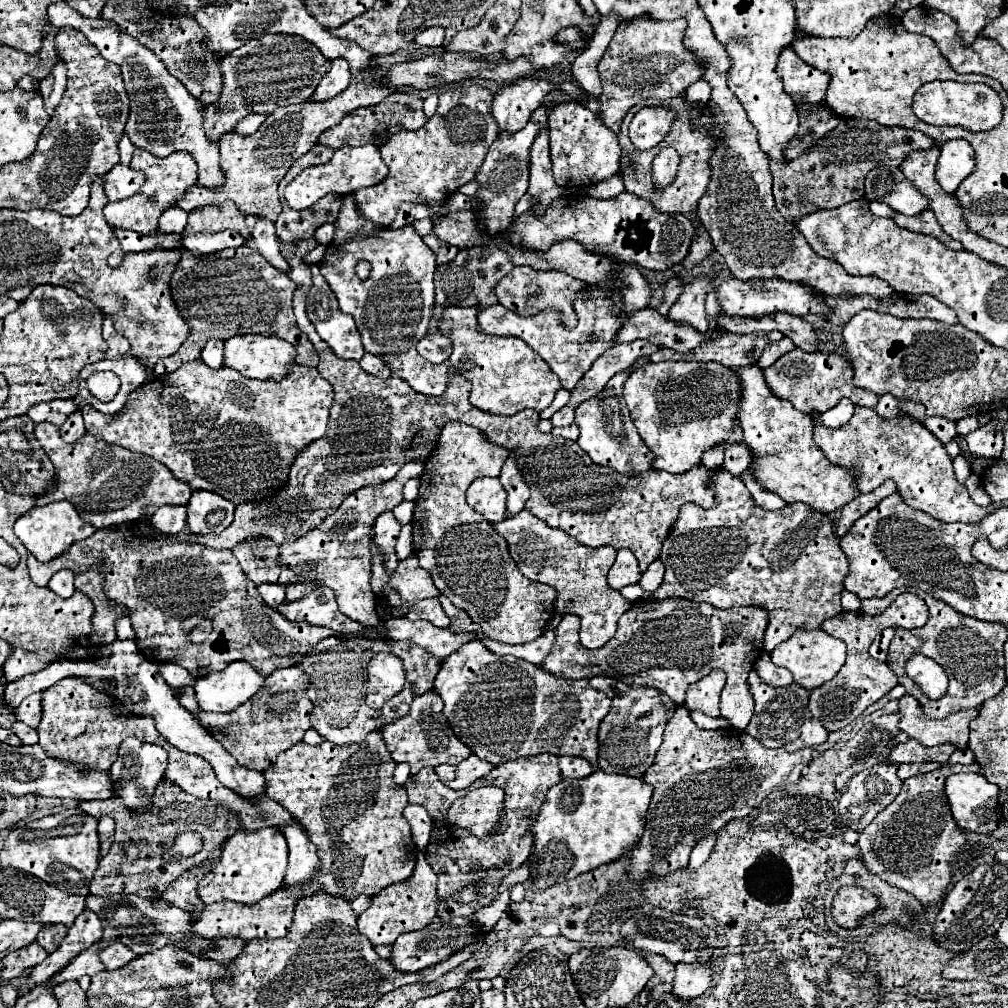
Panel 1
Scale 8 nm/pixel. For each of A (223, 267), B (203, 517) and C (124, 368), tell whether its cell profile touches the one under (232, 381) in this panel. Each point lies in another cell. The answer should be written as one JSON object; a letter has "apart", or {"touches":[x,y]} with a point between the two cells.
{"A":{"touches":[178,367]},"B":{"touches":[218,495]},"C":{"touches":[110,414]}}

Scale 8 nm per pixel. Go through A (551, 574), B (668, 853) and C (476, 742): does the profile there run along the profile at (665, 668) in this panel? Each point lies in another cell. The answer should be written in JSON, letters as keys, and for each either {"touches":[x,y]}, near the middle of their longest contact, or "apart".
{"A":{"touches":[579,629]},"B":{"touches":[738,728]},"C":{"touches":[561,677]}}

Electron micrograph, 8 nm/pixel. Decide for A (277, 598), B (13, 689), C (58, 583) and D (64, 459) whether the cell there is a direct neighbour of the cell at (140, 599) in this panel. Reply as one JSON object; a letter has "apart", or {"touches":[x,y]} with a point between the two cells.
{"A":{"touches":[264,600]},"B":{"touches":[143,655]},"C":{"touches":[59,571]},"D":{"touches":[118,524]}}

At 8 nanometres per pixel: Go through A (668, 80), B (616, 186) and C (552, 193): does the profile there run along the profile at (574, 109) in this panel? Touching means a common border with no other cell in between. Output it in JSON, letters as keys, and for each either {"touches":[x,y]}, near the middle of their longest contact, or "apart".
{"A":{"touches":[608,126]},"B":{"touches":[601,181]},"C":{"touches":[551,163]}}

